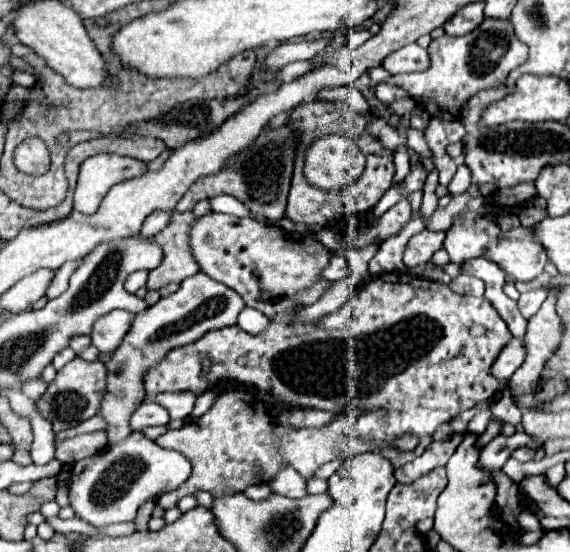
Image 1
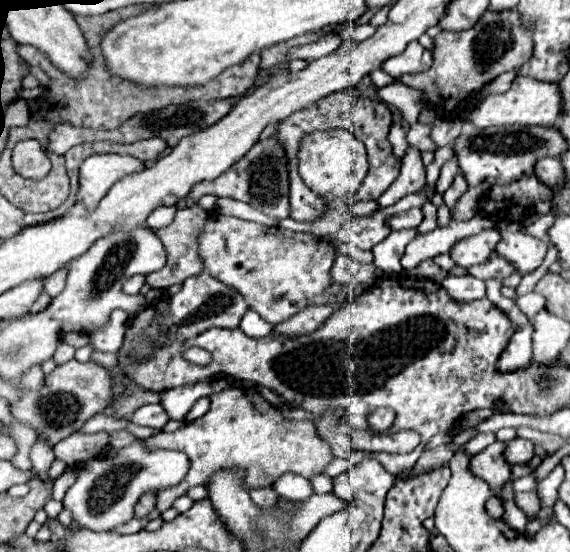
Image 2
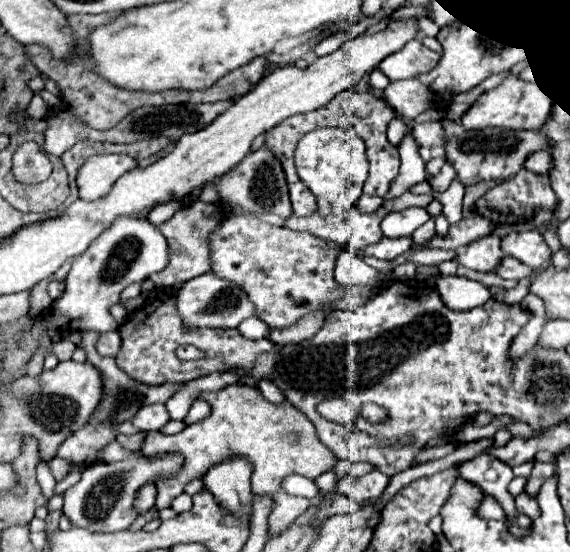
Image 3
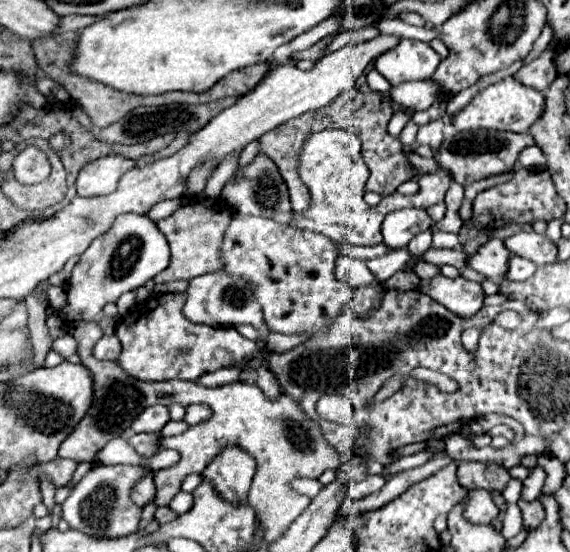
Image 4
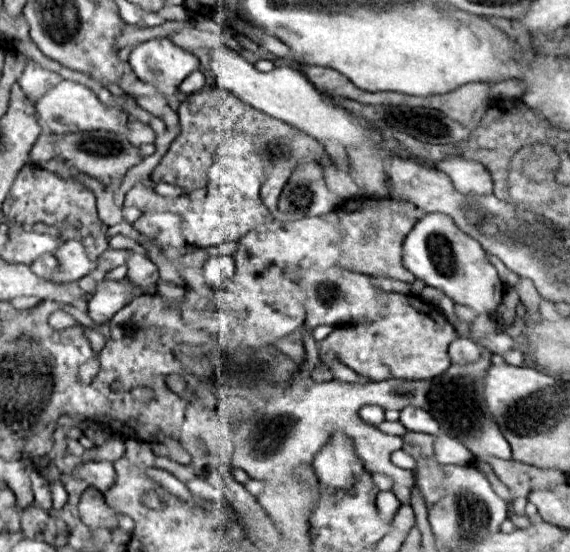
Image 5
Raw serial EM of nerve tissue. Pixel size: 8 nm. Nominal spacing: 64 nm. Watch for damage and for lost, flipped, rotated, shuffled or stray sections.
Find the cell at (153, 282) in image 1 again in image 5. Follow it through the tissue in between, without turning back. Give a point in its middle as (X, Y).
(372, 231)

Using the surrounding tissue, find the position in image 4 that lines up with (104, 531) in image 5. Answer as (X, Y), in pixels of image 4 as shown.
(465, 531)

